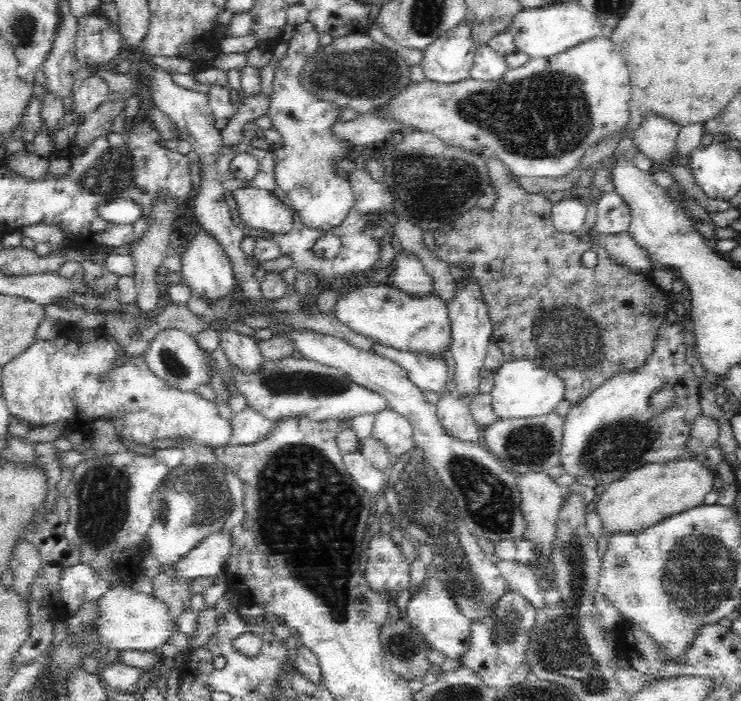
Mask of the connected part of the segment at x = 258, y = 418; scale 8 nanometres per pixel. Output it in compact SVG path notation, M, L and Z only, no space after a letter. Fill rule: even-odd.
M248 405L246 408L242 408L240 412L232 413L229 422L234 433L230 442L234 445L252 444L264 438L273 426L272 421Z

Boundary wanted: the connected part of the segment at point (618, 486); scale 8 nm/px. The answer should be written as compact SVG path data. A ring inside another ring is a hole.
M696 458L645 464L625 474L624 478L607 484L594 502L605 530L641 529L668 515L702 506L708 494L719 486L713 467L706 467Z

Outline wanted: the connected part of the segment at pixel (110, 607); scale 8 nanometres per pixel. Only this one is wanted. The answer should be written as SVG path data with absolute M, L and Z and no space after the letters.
M112 581L109 589L101 596L102 605L101 632L104 646L120 652L134 650L138 652L160 651L161 647L172 638L178 626L166 601L154 598L151 594L134 590L130 582Z

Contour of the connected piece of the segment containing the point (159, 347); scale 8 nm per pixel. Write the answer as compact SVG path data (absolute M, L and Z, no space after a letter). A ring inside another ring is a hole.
M172 329L159 332L152 339L152 343L142 358L144 358L150 373L160 381L164 381L168 388L171 387L180 391L194 391L197 387L209 384L208 380L211 374L205 365L205 354L197 346L193 336Z

